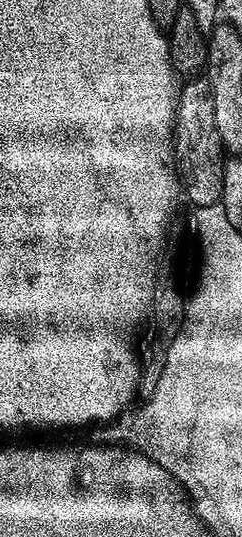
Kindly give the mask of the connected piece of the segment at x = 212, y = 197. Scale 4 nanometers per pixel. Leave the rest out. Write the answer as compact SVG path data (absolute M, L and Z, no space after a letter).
M193 77L189 83L177 92L177 112L173 118L173 155L177 158L177 174L183 195L193 202L194 208L206 207L212 203L220 203L223 193L223 177L225 176L226 152L221 146L219 131L215 125L215 108L209 80L205 77Z

